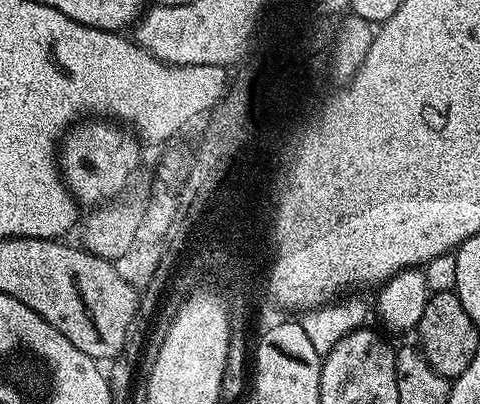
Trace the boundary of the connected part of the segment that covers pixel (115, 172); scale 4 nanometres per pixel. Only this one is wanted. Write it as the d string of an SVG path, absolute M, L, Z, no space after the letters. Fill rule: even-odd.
M93 118L90 121L90 132L85 132L84 123L78 122L65 133L59 145L59 167L62 180L78 205L100 206L120 197L124 193L121 191L128 184L130 186L135 173L142 167L143 144L128 127L112 119Z

